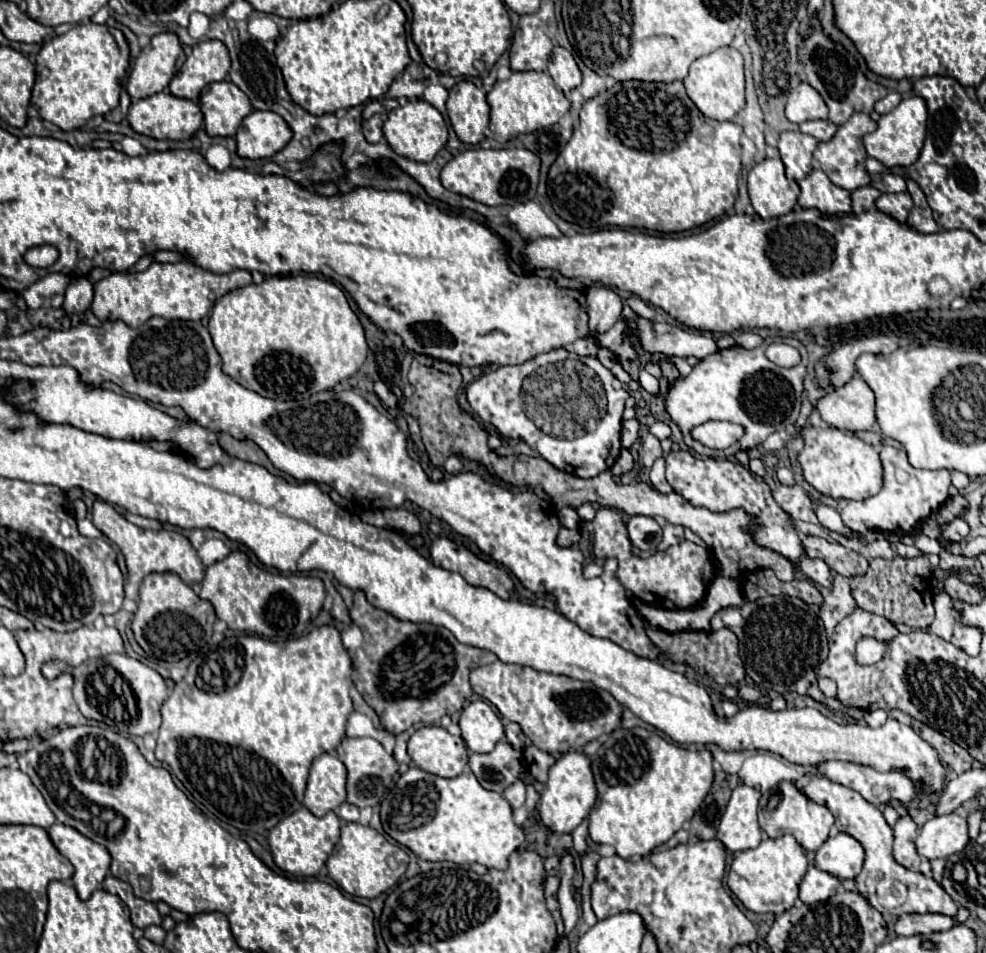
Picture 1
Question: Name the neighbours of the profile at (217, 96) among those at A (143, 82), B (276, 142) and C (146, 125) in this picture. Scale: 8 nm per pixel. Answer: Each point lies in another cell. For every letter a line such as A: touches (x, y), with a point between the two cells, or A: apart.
A: apart
B: touches (241, 123)
C: touches (201, 114)

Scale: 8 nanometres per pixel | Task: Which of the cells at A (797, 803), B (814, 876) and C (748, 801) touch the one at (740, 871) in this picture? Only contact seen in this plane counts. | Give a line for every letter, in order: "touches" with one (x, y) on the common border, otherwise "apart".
A: touches (795, 840)
B: touches (801, 881)
C: touches (749, 848)

